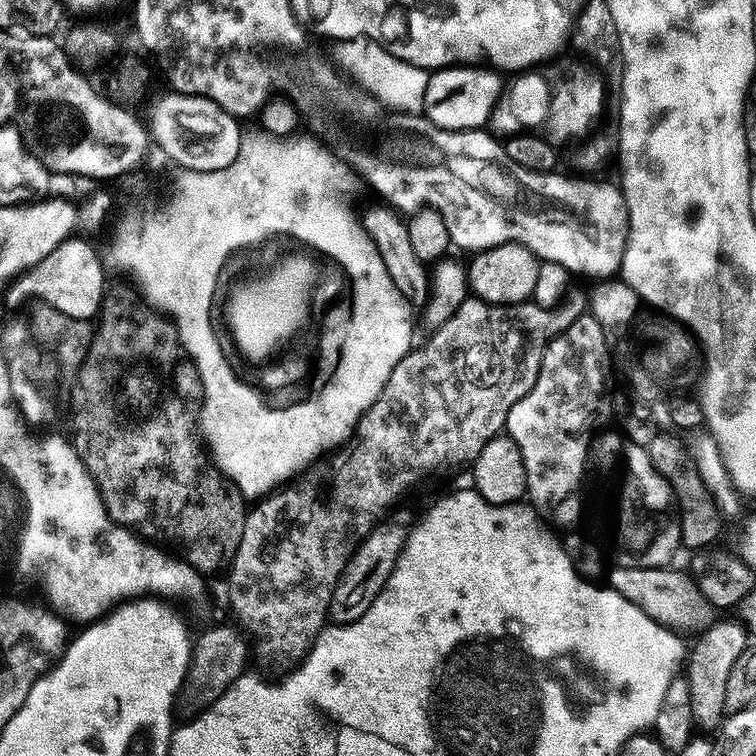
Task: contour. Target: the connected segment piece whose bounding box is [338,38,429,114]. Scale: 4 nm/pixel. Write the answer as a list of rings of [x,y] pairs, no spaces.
[[[361,38],[359,40],[346,40],[339,45],[338,59],[353,73],[358,81],[368,92],[374,94],[389,108],[398,112],[424,111],[426,86],[429,73],[425,69],[414,66],[405,60],[399,60],[393,52],[388,51],[379,40]]]

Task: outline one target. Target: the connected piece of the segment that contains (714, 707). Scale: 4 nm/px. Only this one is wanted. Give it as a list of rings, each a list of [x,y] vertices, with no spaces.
[[[739,619],[718,620],[709,623],[697,635],[701,636],[697,638],[693,648],[691,645],[690,659],[686,664],[686,679],[692,691],[692,713],[701,729],[716,730],[721,727],[726,715],[726,682],[730,678],[730,670],[734,670],[734,662],[738,662],[738,658],[742,658],[750,648],[750,633]]]

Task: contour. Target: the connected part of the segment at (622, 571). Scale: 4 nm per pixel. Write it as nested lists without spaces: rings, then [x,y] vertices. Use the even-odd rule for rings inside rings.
[[[625,562],[621,568],[607,573],[607,587],[613,588],[635,604],[639,604],[644,612],[650,614],[658,623],[673,630],[696,628],[700,630],[713,619],[714,609],[704,595],[700,593],[699,583],[692,580],[684,572],[675,572],[675,567],[667,568],[639,568],[634,563]]]

